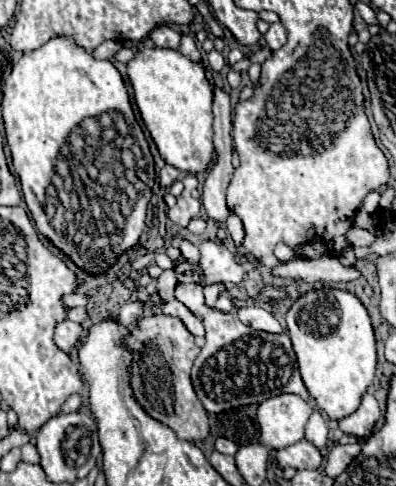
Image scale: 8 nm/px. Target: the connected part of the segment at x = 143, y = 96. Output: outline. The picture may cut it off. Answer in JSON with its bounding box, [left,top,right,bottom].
[127,48,215,174]

